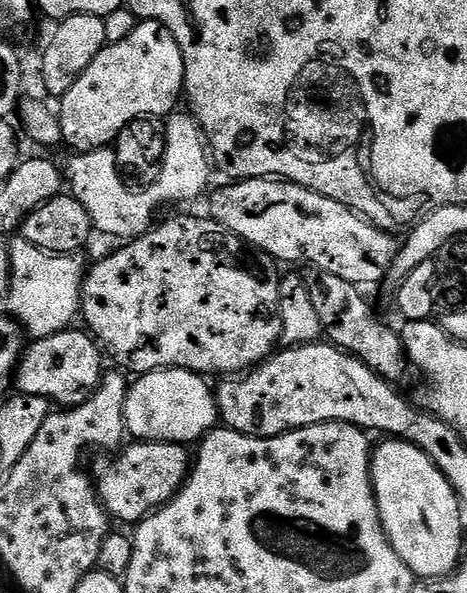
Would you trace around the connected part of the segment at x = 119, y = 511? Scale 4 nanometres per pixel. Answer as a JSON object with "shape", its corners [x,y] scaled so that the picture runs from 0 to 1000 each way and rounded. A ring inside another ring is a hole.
{"shape":[[[291,744],[281,749],[268,749],[246,767],[208,769],[214,772],[193,789],[206,836],[223,850],[225,865],[233,874],[248,877],[251,872],[253,877],[268,879],[276,889],[289,887],[296,875],[315,872],[383,835],[415,776],[398,750],[353,744]]]}

